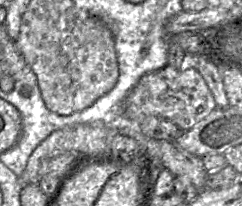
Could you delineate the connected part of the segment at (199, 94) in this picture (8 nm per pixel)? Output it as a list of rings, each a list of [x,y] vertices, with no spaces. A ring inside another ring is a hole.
[[[170,65],[143,75],[124,101],[124,116],[142,121],[148,116],[165,118],[187,131],[206,118],[217,104],[202,75],[193,67],[176,69]]]

